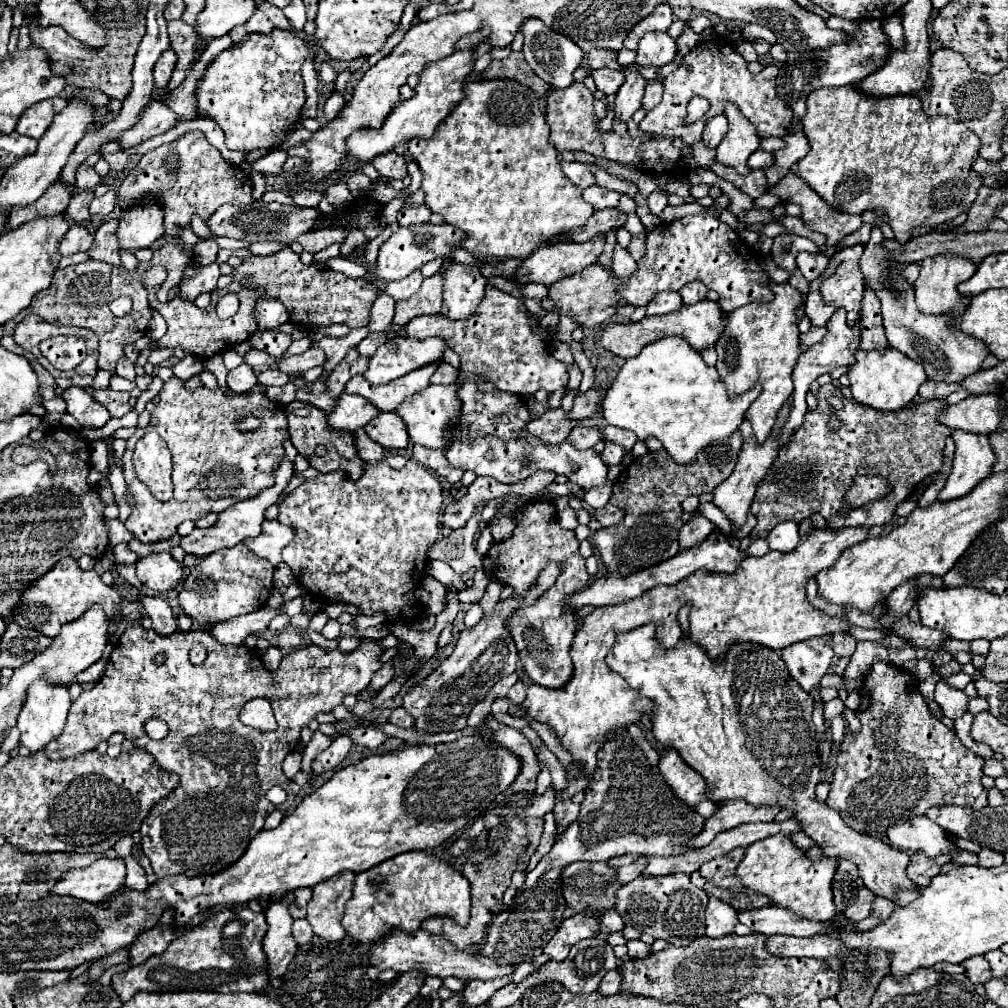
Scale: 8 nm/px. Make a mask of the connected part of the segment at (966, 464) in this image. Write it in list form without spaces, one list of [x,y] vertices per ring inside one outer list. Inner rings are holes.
[[[955,430],[951,438],[957,446],[957,452],[945,488],[937,496],[939,502],[951,502],[969,494],[981,480],[989,476],[991,466],[995,464],[995,454],[987,436]]]

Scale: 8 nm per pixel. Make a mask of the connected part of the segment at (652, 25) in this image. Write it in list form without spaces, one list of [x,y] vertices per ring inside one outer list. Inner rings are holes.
[[[667,4],[663,6],[657,6],[653,10],[653,14],[641,22],[637,22],[633,26],[633,30],[629,32],[629,36],[625,38],[625,44],[623,48],[627,50],[637,50],[637,42],[639,38],[645,34],[645,32],[665,32],[673,22],[673,16],[671,16],[671,8]]]

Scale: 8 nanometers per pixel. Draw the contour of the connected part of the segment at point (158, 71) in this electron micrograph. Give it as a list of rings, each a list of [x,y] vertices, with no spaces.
[[[171,48],[161,54],[161,58],[157,60],[157,64],[153,68],[153,78],[155,78],[157,88],[165,88],[169,84],[171,72],[175,68],[175,62],[177,62],[177,56],[175,56],[175,52]]]

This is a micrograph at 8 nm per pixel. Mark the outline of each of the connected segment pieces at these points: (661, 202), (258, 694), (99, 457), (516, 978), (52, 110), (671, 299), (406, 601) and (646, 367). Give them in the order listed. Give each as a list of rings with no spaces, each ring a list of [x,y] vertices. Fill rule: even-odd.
[[[653,192],[653,194],[649,194],[649,198],[647,198],[647,206],[649,206],[649,210],[657,216],[657,214],[661,214],[663,208],[667,206],[667,196],[665,196],[663,192]]]
[[[129,626],[119,642],[115,644],[107,670],[103,678],[87,692],[71,704],[67,724],[61,736],[47,744],[45,756],[53,760],[73,758],[83,752],[91,752],[99,742],[109,740],[111,734],[121,732],[135,748],[145,748],[155,762],[181,778],[179,786],[171,792],[171,796],[161,798],[155,808],[151,808],[149,816],[141,824],[141,846],[145,856],[151,860],[153,872],[157,878],[185,874],[213,874],[229,864],[233,864],[247,848],[249,840],[263,828],[265,818],[277,808],[267,800],[267,790],[273,786],[281,786],[287,790],[287,800],[279,806],[287,812],[295,794],[289,792],[289,778],[281,770],[283,758],[293,752],[299,744],[299,734],[303,726],[307,726],[319,712],[333,712],[333,708],[343,704],[347,694],[359,694],[367,688],[373,672],[379,670],[379,654],[381,646],[367,642],[359,644],[359,648],[351,654],[343,654],[341,650],[323,650],[315,644],[295,650],[287,654],[281,666],[275,672],[269,672],[257,650],[247,644],[241,646],[223,646],[209,636],[207,630],[191,630],[191,632],[173,632],[171,636],[159,636],[155,630],[145,630],[143,626]],[[193,644],[203,644],[207,652],[207,660],[201,666],[189,662],[189,650]],[[165,654],[163,664],[157,664],[153,656]],[[251,698],[267,698],[273,704],[273,714],[277,720],[277,730],[259,732],[253,730],[239,720],[239,712],[243,704]],[[149,718],[161,718],[169,726],[169,734],[163,740],[153,740],[145,732],[145,722]]]
[[[101,440],[95,442],[93,448],[91,448],[91,464],[101,474],[109,474],[109,460],[107,460],[107,456],[109,456],[107,444],[101,442]]]
[[[524,962],[515,965],[515,974],[511,975],[511,980],[514,983],[521,982],[525,976],[529,976],[535,968],[532,966],[531,962]]]
[[[47,98],[47,100],[41,100],[37,104],[33,104],[31,108],[27,108],[21,118],[19,118],[19,124],[17,124],[17,132],[19,134],[25,134],[25,136],[31,136],[35,140],[39,140],[45,130],[51,126],[53,118],[67,106],[67,100],[65,98]]]
[[[659,292],[649,304],[647,304],[647,316],[661,316],[675,312],[683,306],[683,300],[677,292]]]
[[[383,460],[383,464],[367,466],[357,482],[347,480],[341,472],[319,474],[313,480],[301,482],[279,504],[277,520],[295,530],[295,538],[283,550],[283,562],[291,568],[297,584],[309,594],[317,594],[331,602],[353,604],[365,616],[383,612],[387,622],[397,618],[417,622],[425,618],[427,612],[417,600],[415,588],[421,582],[423,572],[427,572],[429,550],[439,536],[441,512],[443,492],[439,480],[415,460],[409,460],[403,470],[393,470],[387,460]]]
[[[661,338],[645,346],[639,356],[629,358],[623,364],[611,388],[607,390],[605,398],[601,400],[601,412],[607,424],[631,430],[637,434],[639,440],[647,440],[649,436],[655,436],[663,444],[663,448],[669,452],[669,456],[677,460],[677,464],[691,464],[693,460],[697,460],[697,454],[707,444],[733,434],[741,426],[745,410],[759,396],[759,392],[761,388],[755,386],[753,390],[747,390],[745,394],[731,400],[727,396],[727,390],[717,370],[707,366],[699,352],[695,352],[683,338]]]

